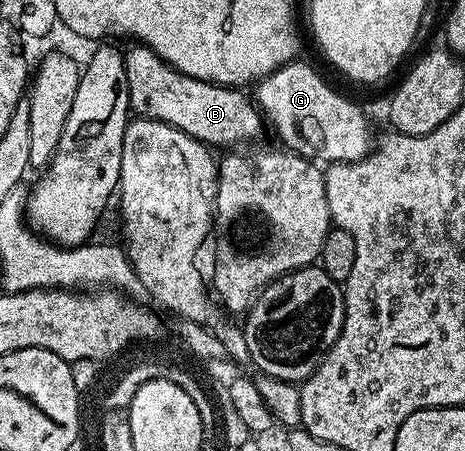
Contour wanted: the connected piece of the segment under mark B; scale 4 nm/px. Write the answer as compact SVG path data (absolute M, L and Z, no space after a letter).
M132 45L135 46L123 53L123 62L131 108L138 116L169 123L208 147L243 147L258 142L255 140L262 135L265 121L258 104L248 94L248 98L243 94L246 92L193 79L163 62L148 45Z

